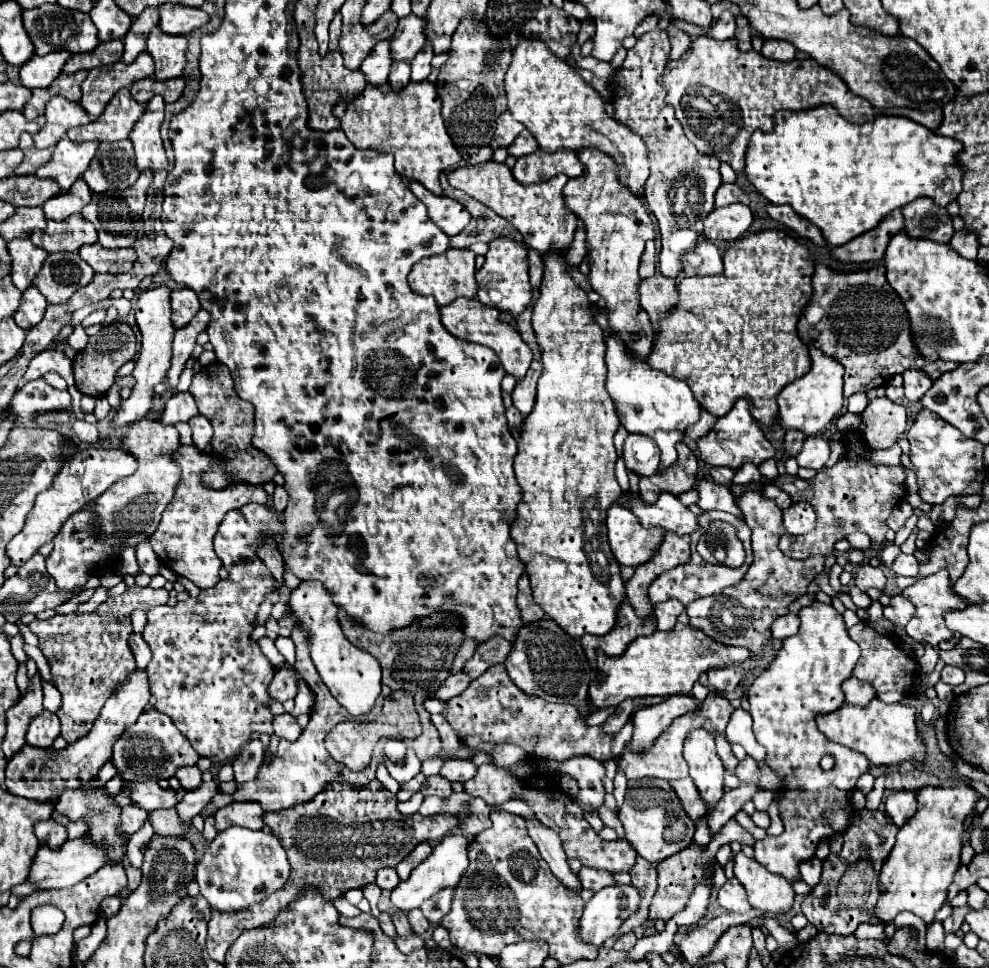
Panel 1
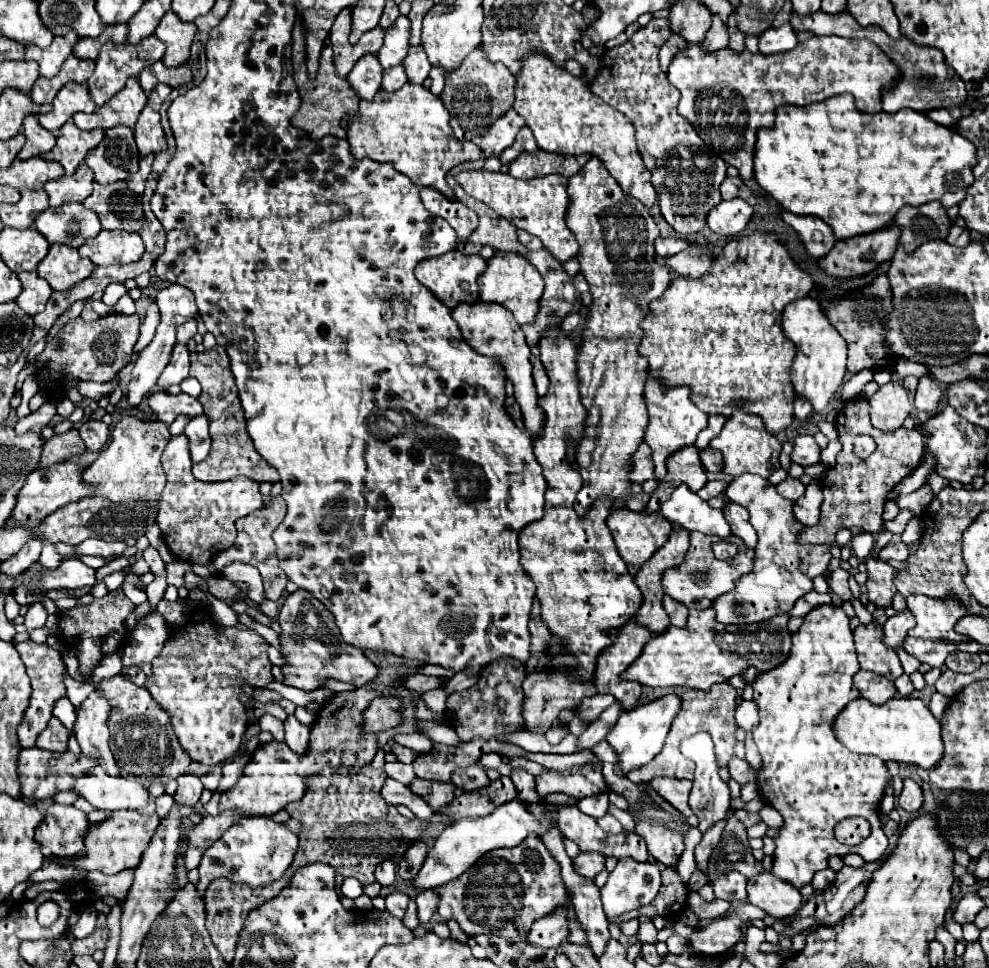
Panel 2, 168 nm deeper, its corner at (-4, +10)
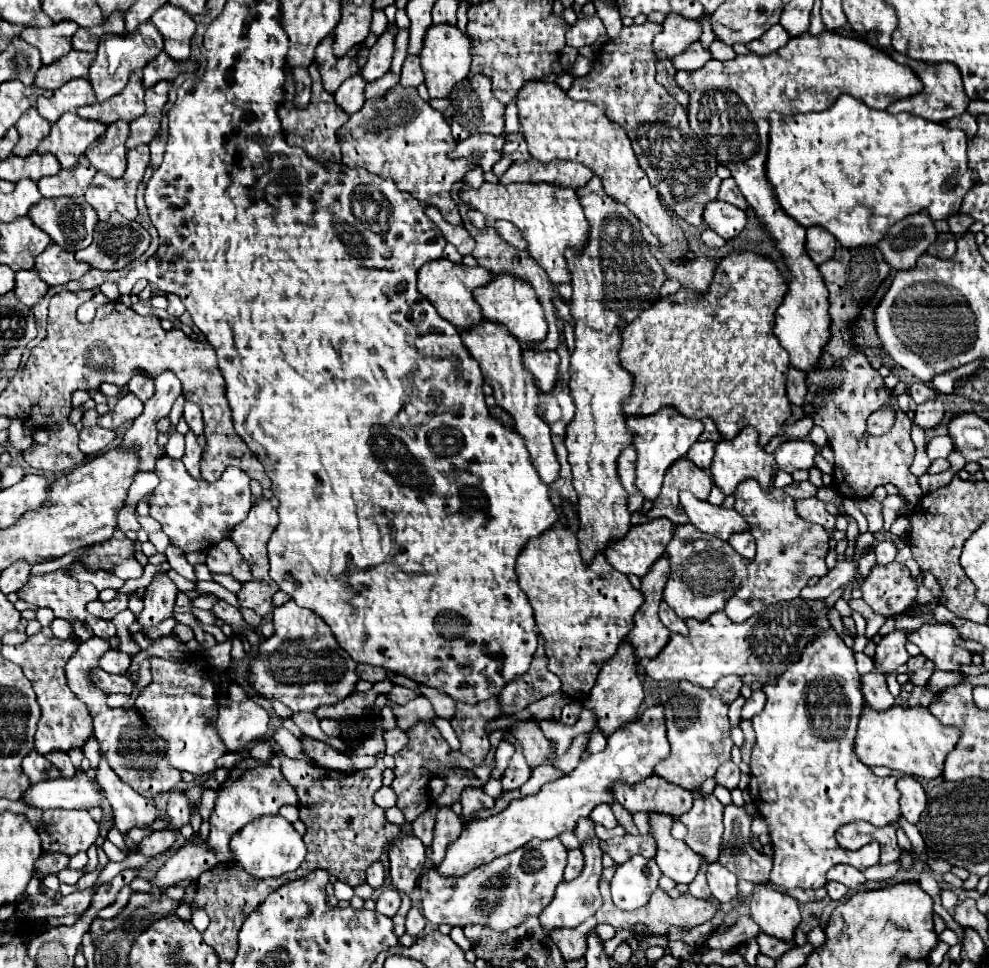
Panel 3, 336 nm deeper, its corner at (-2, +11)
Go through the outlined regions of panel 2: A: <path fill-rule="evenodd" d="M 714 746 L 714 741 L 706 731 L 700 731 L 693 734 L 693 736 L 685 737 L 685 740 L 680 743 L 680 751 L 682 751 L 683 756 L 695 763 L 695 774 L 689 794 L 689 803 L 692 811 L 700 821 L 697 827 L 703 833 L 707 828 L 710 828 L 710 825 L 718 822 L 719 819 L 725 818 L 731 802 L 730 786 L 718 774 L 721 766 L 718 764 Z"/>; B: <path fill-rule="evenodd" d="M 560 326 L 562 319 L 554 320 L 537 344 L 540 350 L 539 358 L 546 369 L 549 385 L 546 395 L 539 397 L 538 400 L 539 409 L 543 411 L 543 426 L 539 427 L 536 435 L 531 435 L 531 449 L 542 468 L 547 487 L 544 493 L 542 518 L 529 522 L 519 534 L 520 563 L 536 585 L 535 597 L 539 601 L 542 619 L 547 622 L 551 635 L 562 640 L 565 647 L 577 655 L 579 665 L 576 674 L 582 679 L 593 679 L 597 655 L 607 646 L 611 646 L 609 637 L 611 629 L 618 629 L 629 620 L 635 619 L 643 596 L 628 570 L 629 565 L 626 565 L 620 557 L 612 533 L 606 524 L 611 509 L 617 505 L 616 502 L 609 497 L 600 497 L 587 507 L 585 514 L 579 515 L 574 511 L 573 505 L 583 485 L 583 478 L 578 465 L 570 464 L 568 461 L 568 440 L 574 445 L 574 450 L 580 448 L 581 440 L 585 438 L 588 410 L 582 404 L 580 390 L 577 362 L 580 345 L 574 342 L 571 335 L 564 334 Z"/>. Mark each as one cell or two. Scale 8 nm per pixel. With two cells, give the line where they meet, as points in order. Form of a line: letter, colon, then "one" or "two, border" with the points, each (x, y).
A: one
B: one

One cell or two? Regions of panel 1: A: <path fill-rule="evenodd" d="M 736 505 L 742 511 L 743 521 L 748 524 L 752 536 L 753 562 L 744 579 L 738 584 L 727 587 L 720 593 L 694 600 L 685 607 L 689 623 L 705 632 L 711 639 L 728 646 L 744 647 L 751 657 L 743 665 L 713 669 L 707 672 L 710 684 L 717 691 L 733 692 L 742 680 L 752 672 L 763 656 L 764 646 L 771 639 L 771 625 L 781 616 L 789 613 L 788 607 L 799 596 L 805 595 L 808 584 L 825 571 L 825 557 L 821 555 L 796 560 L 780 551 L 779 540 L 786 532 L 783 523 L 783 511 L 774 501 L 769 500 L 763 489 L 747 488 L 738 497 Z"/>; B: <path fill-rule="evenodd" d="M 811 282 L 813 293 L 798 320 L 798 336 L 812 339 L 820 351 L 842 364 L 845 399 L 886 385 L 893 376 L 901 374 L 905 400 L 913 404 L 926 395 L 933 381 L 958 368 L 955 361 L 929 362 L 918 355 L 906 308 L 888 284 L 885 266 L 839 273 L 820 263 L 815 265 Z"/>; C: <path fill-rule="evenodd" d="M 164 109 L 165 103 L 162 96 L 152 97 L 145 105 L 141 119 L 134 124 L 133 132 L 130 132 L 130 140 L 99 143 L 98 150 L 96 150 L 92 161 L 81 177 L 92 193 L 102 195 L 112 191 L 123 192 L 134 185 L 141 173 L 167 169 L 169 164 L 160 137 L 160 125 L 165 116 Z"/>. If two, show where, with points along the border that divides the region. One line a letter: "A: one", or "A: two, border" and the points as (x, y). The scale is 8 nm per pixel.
A: one
B: two, border (901, 374), (908, 368), (918, 369), (933, 380)
C: two, border (130, 139), (134, 150), (134, 162), (136, 168), (141, 172)

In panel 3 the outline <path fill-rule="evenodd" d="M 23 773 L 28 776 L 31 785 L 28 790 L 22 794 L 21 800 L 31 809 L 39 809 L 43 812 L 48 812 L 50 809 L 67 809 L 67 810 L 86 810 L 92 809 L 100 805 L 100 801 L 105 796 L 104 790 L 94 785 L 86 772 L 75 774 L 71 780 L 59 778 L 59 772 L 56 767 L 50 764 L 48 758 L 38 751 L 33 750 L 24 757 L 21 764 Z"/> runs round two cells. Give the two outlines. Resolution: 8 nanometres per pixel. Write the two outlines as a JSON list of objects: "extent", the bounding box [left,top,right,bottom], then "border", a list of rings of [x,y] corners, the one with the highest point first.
[{"extent":[21,750,59,784],"border":[[[35,750],[24,757],[21,767],[31,784],[59,778],[59,772],[57,772],[56,767],[50,764],[45,755]]]},{"extent":[21,772,104,812],"border":[[[86,772],[75,774],[71,780],[48,779],[31,784],[21,800],[31,809],[48,812],[50,809],[86,810],[100,805],[104,790],[94,785]]]}]

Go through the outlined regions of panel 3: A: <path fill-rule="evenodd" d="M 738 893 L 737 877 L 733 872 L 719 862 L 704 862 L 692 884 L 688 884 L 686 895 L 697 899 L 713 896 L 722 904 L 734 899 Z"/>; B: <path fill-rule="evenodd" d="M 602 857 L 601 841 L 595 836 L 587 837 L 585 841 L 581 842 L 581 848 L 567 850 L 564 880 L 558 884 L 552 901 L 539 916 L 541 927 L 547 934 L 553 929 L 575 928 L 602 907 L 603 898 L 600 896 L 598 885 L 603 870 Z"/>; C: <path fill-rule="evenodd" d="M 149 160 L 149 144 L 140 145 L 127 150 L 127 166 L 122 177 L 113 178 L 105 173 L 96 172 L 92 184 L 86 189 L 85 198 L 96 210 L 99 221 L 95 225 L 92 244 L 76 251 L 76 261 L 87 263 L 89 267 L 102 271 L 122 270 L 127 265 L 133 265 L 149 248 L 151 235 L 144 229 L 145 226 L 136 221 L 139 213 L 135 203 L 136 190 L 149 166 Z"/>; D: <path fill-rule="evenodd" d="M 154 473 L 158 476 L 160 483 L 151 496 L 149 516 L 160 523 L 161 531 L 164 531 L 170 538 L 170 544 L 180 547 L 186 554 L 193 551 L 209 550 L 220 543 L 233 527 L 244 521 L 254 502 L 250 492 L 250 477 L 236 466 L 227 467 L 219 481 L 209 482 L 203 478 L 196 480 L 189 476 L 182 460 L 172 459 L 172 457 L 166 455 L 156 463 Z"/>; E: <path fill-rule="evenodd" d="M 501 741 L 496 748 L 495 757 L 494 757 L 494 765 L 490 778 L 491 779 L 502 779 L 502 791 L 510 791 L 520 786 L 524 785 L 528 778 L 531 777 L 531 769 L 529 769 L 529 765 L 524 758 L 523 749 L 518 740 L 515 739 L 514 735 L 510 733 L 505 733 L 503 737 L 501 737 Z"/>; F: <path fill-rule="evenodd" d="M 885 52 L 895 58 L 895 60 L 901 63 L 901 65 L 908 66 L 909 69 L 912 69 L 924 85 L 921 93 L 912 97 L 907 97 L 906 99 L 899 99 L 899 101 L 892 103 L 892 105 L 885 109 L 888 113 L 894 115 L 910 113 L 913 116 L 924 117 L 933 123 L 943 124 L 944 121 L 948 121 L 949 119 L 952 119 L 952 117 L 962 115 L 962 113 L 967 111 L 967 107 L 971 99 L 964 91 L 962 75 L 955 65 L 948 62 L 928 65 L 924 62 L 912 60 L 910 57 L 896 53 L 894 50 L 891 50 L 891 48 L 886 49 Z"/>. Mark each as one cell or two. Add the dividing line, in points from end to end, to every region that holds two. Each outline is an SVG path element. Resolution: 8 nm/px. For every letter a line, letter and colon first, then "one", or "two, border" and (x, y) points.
A: two, border (709, 863), (704, 869), (704, 876), (707, 887), (713, 895)
B: two, border (581, 848), (583, 866), (574, 878), (564, 880)
C: two, border (99, 220), (107, 219), (114, 211), (135, 220)
D: one
E: two, border (502, 739), (507, 740), (515, 750), (507, 762), (502, 778)
F: one

